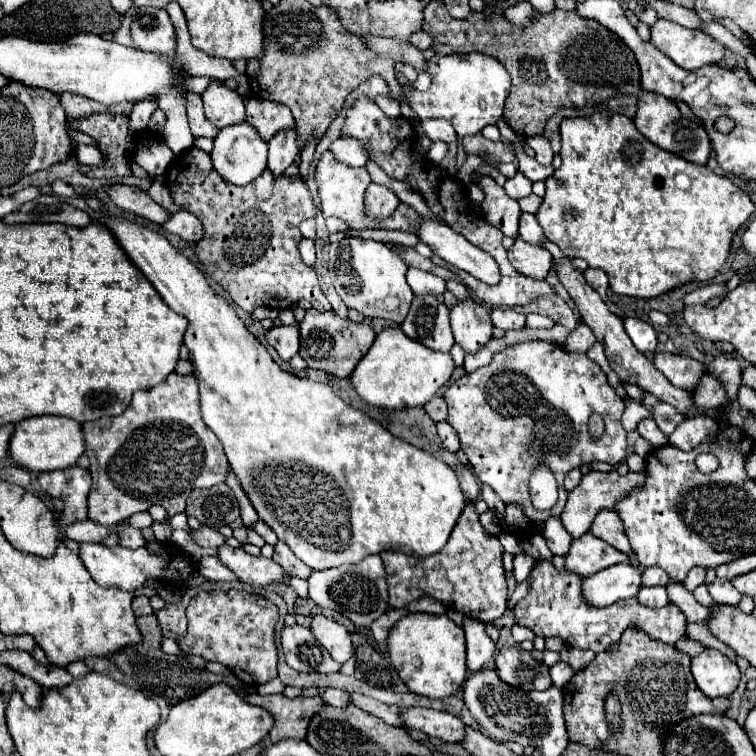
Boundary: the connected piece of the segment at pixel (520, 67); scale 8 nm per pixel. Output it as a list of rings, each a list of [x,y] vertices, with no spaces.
[[[430,1],[424,9],[422,31],[426,31],[434,39],[434,51],[438,55],[466,55],[478,51],[504,63],[506,71],[512,77],[512,89],[506,99],[504,119],[510,129],[520,137],[542,135],[546,119],[560,107],[584,107],[606,101],[616,95],[638,95],[642,91],[640,69],[634,59],[634,53],[612,31],[592,19],[580,17],[576,11],[562,11],[556,7],[550,13],[538,13],[538,17],[530,25],[518,27],[510,23],[504,15],[484,15],[480,11],[472,11],[466,19],[454,19],[446,11],[444,3]]]

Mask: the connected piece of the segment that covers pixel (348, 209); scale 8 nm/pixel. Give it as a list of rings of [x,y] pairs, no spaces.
[[[326,151],[314,171],[314,179],[318,185],[318,195],[320,195],[320,203],[322,203],[322,215],[324,219],[328,217],[338,217],[342,221],[346,221],[352,229],[366,229],[366,227],[374,227],[374,223],[370,223],[364,217],[364,193],[366,187],[370,185],[370,175],[366,171],[366,167],[348,167],[342,165],[340,161],[334,159],[334,155],[330,151]]]

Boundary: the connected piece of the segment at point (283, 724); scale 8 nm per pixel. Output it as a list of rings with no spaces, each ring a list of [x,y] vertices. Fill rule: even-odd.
[[[248,693],[244,695],[246,703],[264,707],[274,717],[274,725],[270,729],[270,741],[278,743],[284,737],[290,739],[304,739],[308,723],[314,713],[320,711],[324,701],[320,697],[294,697],[288,699],[286,695],[258,695]]]

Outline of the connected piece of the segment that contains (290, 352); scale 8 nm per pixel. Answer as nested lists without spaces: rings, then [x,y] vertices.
[[[282,325],[266,331],[266,341],[278,351],[282,361],[290,361],[298,353],[298,325]]]

